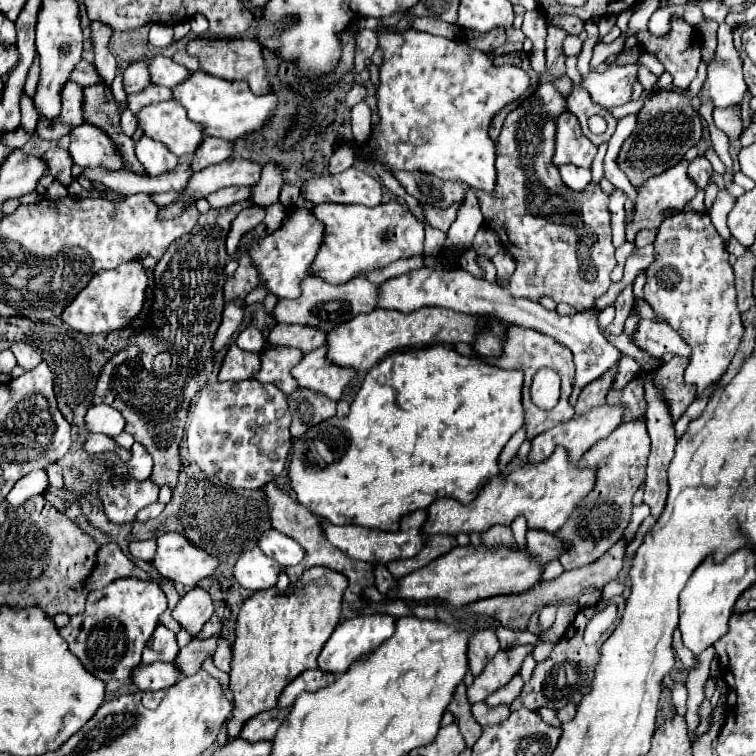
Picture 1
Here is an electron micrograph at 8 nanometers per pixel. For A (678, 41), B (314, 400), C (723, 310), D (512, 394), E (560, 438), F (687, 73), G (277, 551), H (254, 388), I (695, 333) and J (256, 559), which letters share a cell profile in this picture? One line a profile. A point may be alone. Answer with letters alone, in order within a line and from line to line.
A F
B
C I
D
E
G
H
J

